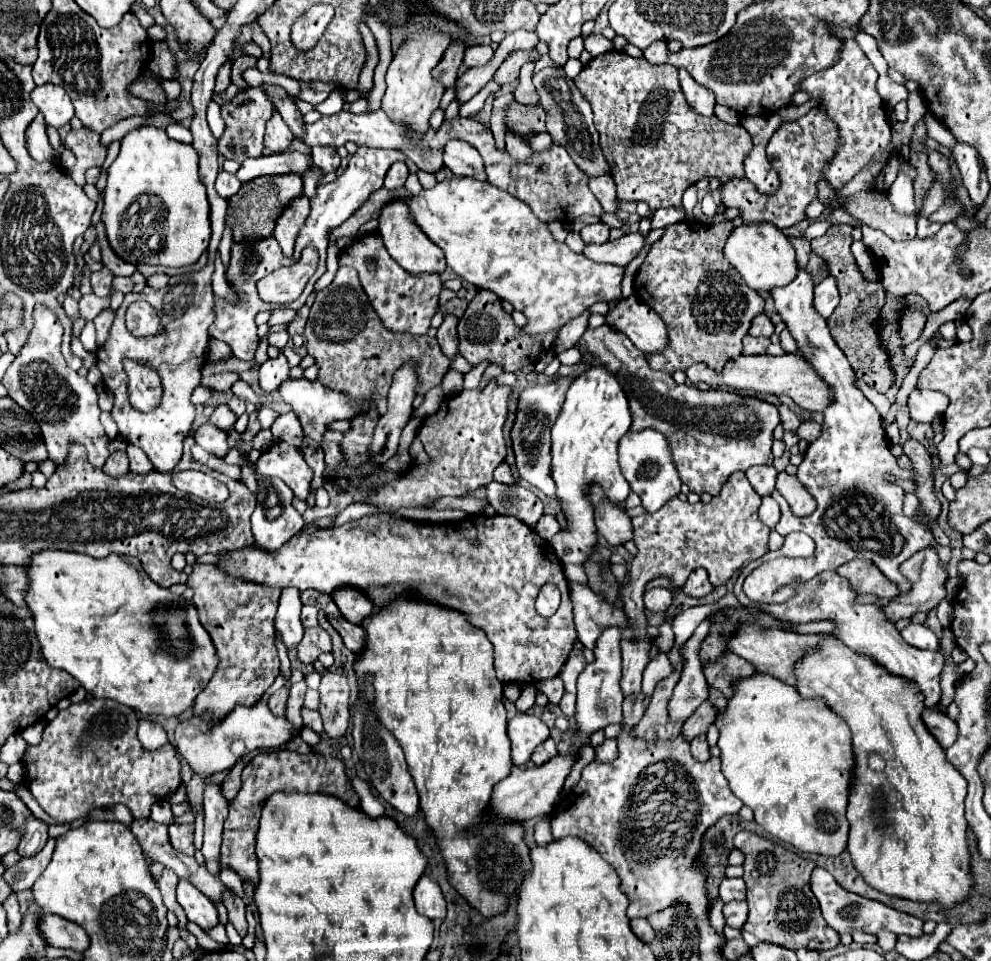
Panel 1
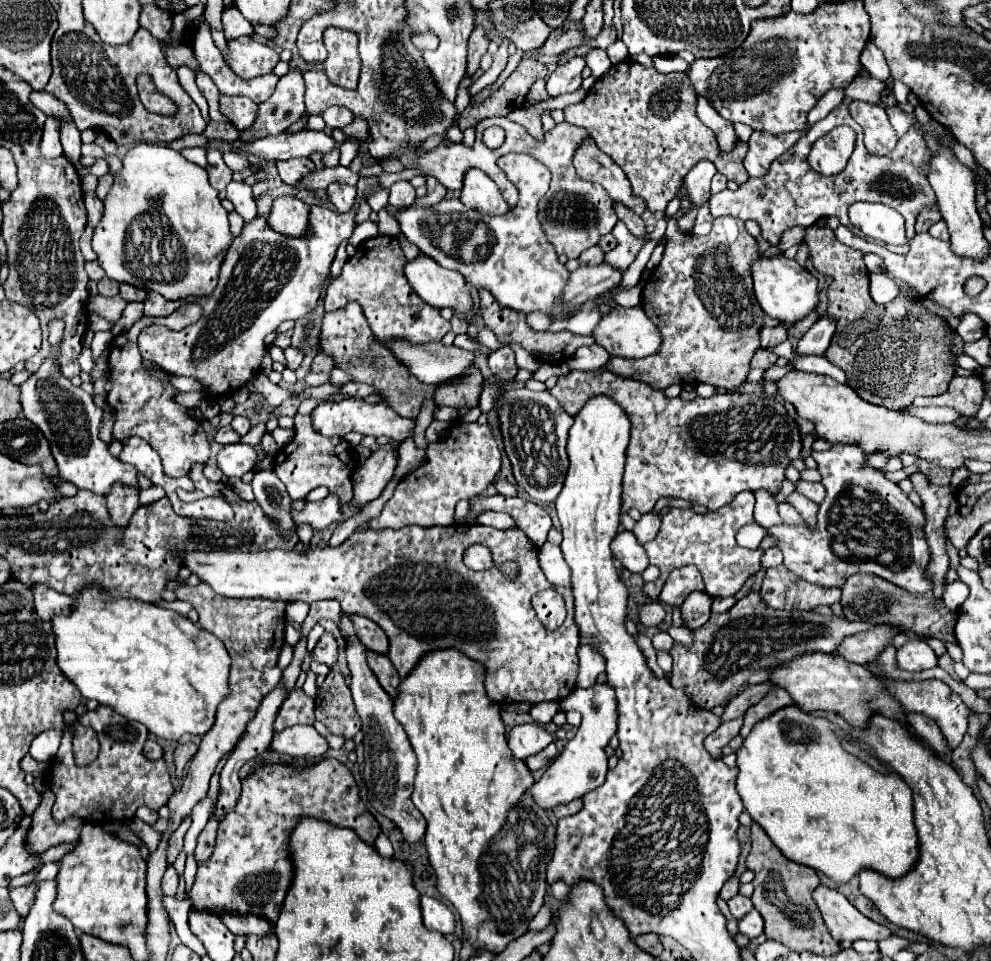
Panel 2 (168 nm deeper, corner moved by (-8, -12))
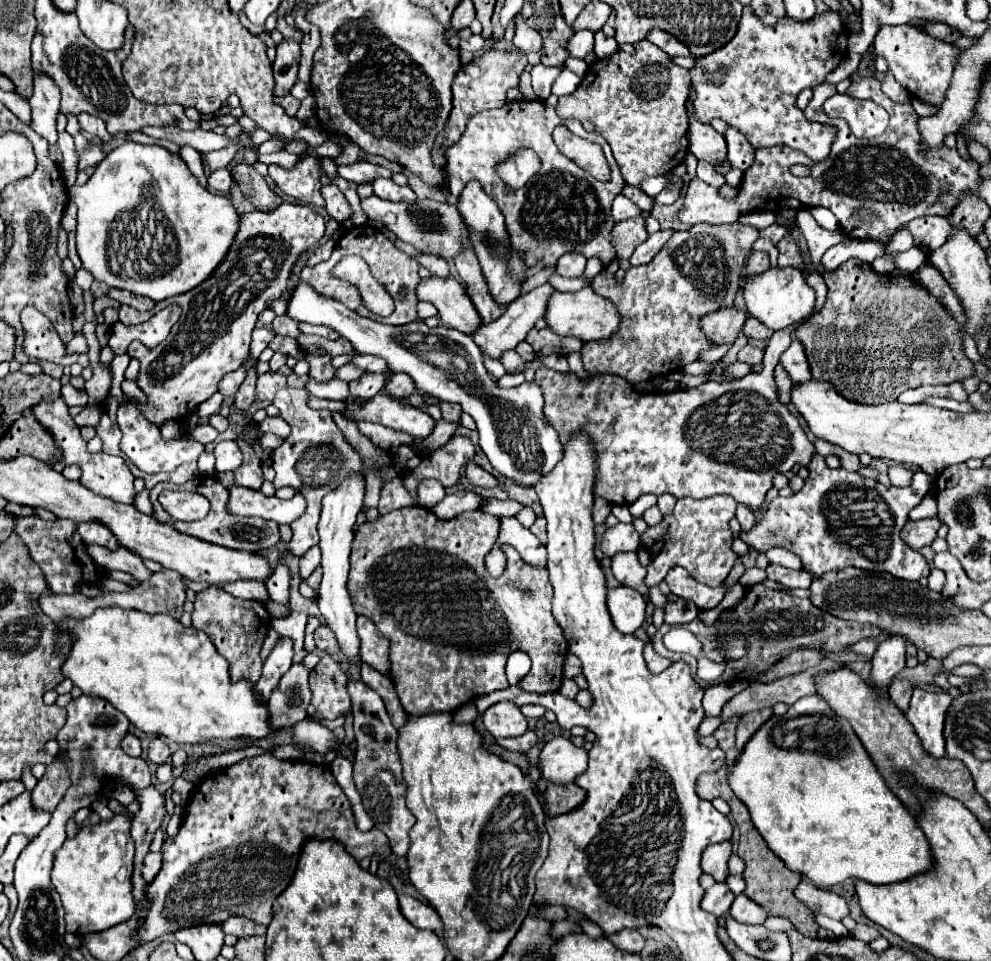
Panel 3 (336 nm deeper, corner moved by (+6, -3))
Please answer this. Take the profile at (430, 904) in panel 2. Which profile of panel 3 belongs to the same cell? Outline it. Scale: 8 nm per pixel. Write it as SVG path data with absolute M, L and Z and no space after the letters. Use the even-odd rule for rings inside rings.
M400 896L398 902L400 902L400 910L402 910L404 918L412 926L416 926L420 930L432 930L432 932L442 930L442 920L432 910L432 906L424 904L424 902L420 902L420 900L412 898L412 896Z

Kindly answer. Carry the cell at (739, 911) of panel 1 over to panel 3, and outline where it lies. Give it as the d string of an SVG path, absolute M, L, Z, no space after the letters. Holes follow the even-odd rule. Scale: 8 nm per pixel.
M740 894L730 908L730 916L736 918L738 922L746 922L746 924L764 924L764 920L770 916L766 914L766 910L762 910L762 906L758 906L754 900L750 900L748 896Z

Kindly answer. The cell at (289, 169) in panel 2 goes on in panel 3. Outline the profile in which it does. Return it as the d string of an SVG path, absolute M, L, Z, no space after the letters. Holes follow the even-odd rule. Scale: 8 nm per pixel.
M302 154L298 166L294 170L284 170L276 164L268 166L268 174L274 178L276 186L300 200L302 204L310 204L310 206L324 206L324 198L320 194L320 162L310 156L310 154Z

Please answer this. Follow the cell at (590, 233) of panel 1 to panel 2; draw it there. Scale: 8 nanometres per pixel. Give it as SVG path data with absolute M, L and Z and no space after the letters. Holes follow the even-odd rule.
M590 247L588 251L584 251L580 255L582 265L596 265L596 263L602 263L602 261L604 261L604 251L600 247Z

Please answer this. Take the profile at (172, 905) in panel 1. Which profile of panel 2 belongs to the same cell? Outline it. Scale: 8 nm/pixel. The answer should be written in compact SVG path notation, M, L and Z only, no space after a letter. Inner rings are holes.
M168 865L166 873L164 873L162 891L164 891L164 895L170 895L170 897L174 897L176 891L178 891L178 873L176 873L176 869L172 865Z

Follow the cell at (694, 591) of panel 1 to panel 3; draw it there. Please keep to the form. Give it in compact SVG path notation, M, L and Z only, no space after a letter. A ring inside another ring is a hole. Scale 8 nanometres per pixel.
M680 598L674 604L666 604L666 618L664 622L670 626L678 626L678 624L688 624L698 616L698 608L694 606L694 602L686 602L684 598Z

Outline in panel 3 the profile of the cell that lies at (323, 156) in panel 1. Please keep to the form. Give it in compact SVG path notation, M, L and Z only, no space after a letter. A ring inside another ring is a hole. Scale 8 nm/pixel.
M334 184L324 186L322 196L326 200L326 212L330 214L330 218L334 218L338 222L344 222L352 216L352 208L350 208L346 196L340 192L338 186L334 186Z

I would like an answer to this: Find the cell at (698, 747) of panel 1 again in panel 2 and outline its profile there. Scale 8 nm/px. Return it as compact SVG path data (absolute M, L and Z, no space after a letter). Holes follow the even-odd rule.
M742 717L740 719L734 719L730 723L722 723L714 733L710 733L706 739L704 739L704 747L706 751L712 755L712 757L722 757L722 749L728 745L728 741L740 733L740 727L742 727Z

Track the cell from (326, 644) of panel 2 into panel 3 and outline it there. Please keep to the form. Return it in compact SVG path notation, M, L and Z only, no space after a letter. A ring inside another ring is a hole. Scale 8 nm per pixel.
M320 626L320 628L314 632L314 638L316 638L316 648L318 648L318 650L328 652L328 654L340 652L338 640L334 638L334 632L332 632L328 626Z

